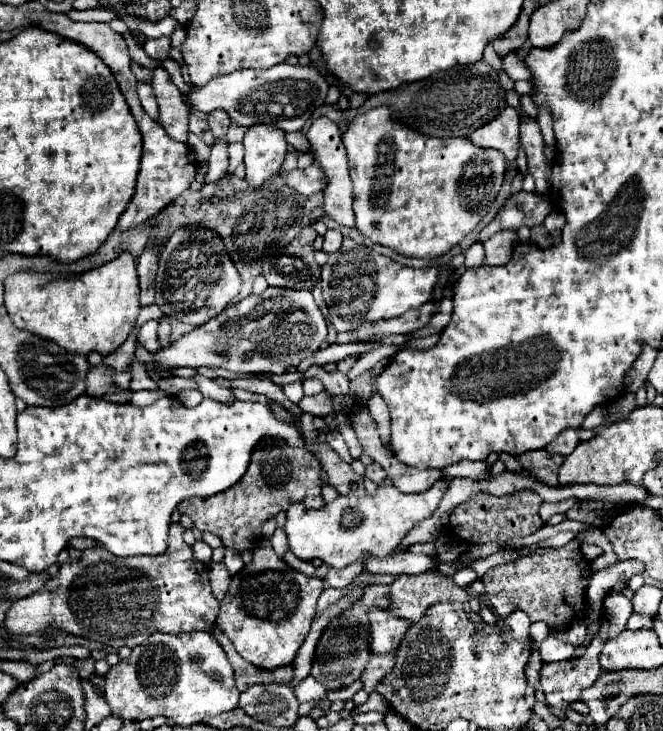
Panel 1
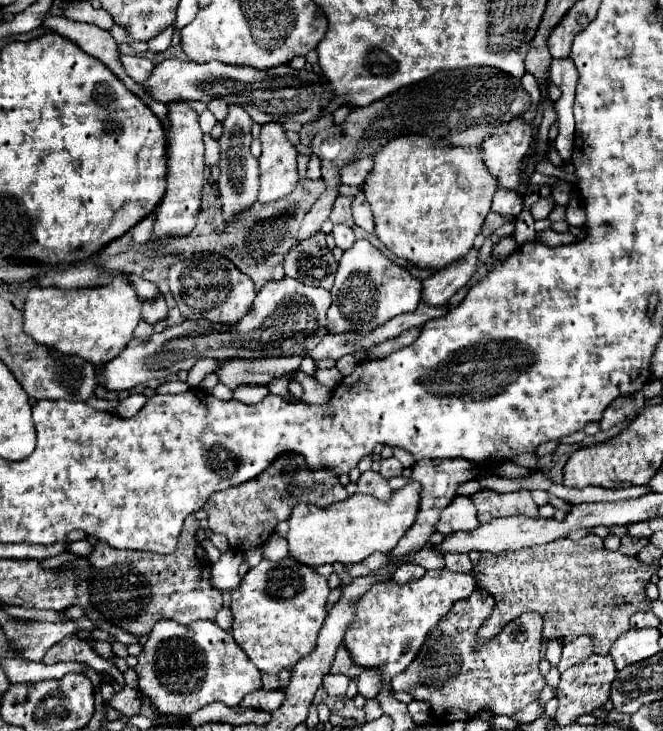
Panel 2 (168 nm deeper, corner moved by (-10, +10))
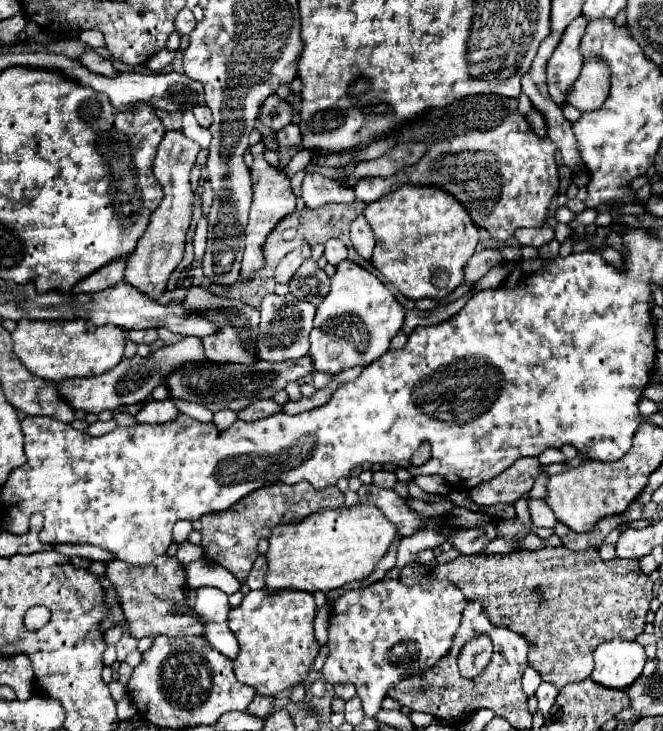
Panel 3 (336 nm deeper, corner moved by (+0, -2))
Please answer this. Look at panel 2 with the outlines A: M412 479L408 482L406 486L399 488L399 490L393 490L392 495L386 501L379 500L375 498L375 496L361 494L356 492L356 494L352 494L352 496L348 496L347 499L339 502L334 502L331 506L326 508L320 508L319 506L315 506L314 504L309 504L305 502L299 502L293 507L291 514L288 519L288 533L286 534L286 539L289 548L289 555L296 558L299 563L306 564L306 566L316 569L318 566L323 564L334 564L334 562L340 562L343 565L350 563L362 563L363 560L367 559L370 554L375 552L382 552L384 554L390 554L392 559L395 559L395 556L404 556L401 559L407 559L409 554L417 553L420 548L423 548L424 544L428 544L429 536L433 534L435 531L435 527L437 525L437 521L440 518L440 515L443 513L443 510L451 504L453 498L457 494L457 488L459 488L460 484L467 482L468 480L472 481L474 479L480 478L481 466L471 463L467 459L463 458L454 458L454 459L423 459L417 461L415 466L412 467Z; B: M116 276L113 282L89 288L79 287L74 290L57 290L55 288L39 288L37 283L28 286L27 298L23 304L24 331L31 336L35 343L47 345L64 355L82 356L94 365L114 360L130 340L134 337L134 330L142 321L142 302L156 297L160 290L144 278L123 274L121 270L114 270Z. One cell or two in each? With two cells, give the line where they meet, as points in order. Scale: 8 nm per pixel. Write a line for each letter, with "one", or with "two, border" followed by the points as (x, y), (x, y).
A: two, border (411, 479), (414, 479), (419, 484), (419, 503), (416, 517), (394, 548), (387, 553)
B: two, border (125, 274), (125, 279), (134, 288), (135, 294), (141, 303)

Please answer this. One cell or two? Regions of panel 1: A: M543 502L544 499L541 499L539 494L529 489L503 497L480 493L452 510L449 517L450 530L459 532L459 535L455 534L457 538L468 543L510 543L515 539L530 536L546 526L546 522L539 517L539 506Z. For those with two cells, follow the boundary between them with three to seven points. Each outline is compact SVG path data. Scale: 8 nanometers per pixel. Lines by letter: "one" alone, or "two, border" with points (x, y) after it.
A: one

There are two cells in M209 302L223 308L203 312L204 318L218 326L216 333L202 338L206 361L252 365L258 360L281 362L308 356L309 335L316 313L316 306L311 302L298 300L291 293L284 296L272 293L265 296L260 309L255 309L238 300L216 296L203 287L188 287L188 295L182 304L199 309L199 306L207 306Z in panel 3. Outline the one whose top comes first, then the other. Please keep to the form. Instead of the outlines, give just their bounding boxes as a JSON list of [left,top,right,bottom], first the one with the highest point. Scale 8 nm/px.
[[182,287,260,365],[257,293,316,362]]

